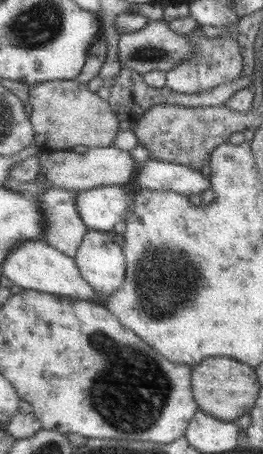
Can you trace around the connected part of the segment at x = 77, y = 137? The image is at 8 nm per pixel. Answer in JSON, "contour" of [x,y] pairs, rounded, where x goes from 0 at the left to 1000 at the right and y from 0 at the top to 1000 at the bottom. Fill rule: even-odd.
{"contour":[[[300,174],[179,178],[118,189],[110,207],[148,324],[183,333],[270,333],[289,322],[430,324],[445,291],[460,286],[452,262],[411,222],[350,203],[331,183]]]}

